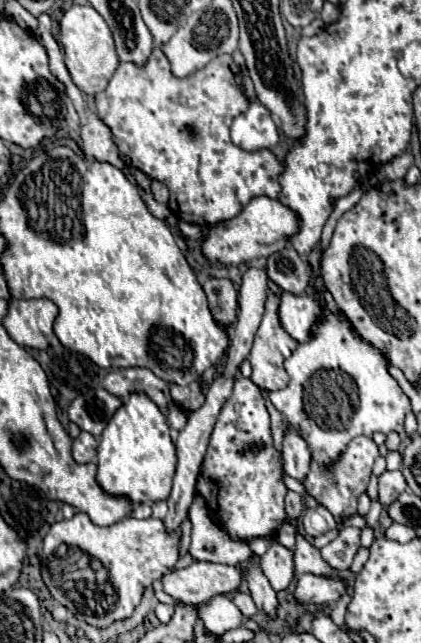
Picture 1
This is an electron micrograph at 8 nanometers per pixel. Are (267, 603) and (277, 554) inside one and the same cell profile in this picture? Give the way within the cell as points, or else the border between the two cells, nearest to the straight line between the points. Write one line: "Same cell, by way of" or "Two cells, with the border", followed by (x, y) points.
Two cells, with the border (258, 559), (260, 567), (262, 568), (264, 575), (268, 578), (268, 581), (270, 582), (272, 589), (274, 589), (274, 591), (277, 592)

